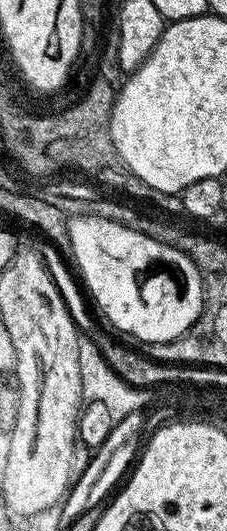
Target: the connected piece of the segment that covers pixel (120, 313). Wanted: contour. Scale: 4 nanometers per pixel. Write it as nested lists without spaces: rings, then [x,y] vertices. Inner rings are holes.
[[[75,216],[68,227],[69,251],[74,252],[81,283],[88,292],[90,287],[93,303],[102,307],[119,333],[127,332],[143,345],[159,344],[180,338],[198,321],[204,303],[204,276],[188,254],[103,216]]]

